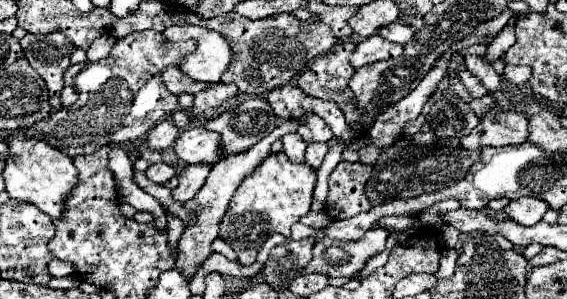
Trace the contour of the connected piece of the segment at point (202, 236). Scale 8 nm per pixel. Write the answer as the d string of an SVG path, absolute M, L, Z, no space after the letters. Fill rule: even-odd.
M286 120L282 126L274 128L268 136L264 136L258 144L254 144L252 148L248 148L248 152L240 152L240 154L236 154L236 156L226 156L226 158L222 158L218 164L212 166L210 176L208 176L206 184L200 188L200 192L198 192L192 200L188 200L186 204L176 202L176 200L172 198L172 194L170 194L168 188L150 182L150 180L146 178L146 174L134 172L136 184L138 184L144 192L148 192L150 196L154 196L154 198L164 206L166 212L174 214L176 218L180 218L180 220L184 222L184 232L182 232L180 242L178 242L176 268L182 270L182 274L184 274L188 280L194 276L194 268L200 266L200 264L210 256L210 244L212 244L214 238L218 236L220 218L222 218L224 212L228 210L228 202L230 202L230 198L234 196L234 190L238 188L238 184L240 184L248 174L252 174L252 172L262 164L262 160L266 160L266 158L270 156L270 146L272 146L274 140L280 140L282 136L296 132L298 126L300 126L300 120Z

